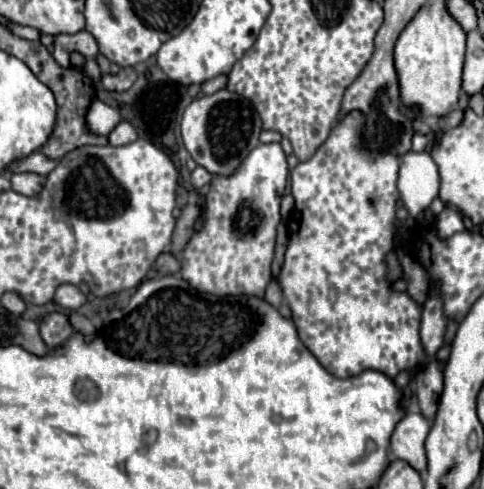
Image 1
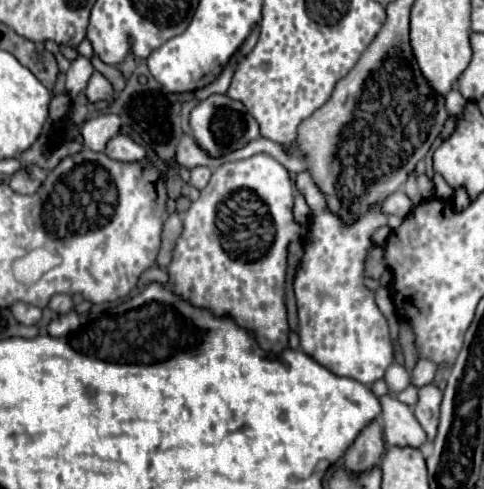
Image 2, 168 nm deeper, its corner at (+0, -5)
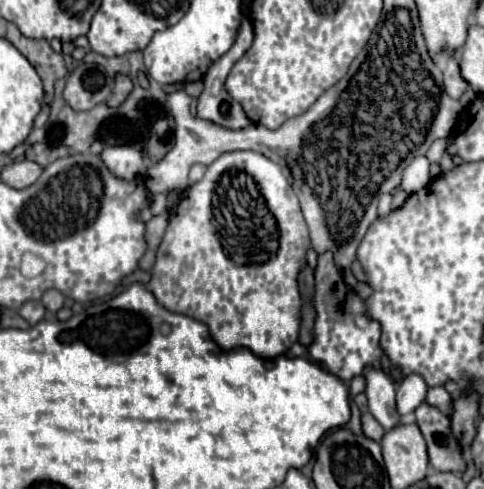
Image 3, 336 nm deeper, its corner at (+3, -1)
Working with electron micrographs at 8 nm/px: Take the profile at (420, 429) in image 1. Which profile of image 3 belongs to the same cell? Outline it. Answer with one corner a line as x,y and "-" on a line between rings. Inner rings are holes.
366,369
366,397
370,413
388,431
400,425
400,415
396,409
396,387
382,369

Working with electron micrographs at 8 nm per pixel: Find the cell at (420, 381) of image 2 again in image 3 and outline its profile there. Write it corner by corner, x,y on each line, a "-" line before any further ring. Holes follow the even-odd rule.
412,373
408,377
404,377
396,389
396,407
398,407
398,413
400,415
410,415
414,413
414,409
426,399
426,391
428,391
428,385
426,381

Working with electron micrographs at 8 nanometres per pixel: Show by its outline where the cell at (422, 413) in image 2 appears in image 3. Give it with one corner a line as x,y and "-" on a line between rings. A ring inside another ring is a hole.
422,403
414,411
414,417
426,439
430,463
438,471
466,469
462,449
458,447
458,453
454,453
454,445
450,443
450,419
438,407
432,407
428,403

